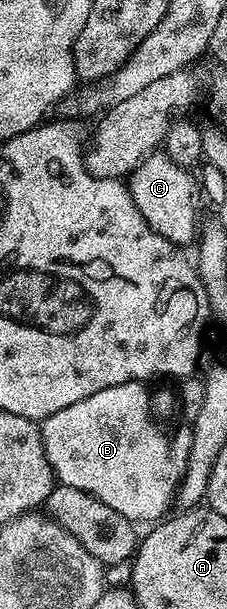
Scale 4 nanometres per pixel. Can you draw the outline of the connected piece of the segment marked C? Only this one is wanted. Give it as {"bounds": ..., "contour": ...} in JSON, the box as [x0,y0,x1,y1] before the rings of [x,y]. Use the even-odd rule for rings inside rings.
{"bounds":[128,150,200,246],"contour":[[[159,150],[140,162],[140,166],[136,166],[136,170],[130,173],[128,187],[132,202],[136,202],[136,210],[144,214],[144,222],[148,222],[156,234],[179,246],[195,243],[200,231],[200,184],[193,171],[176,166],[176,162],[166,156],[165,151]]]}

